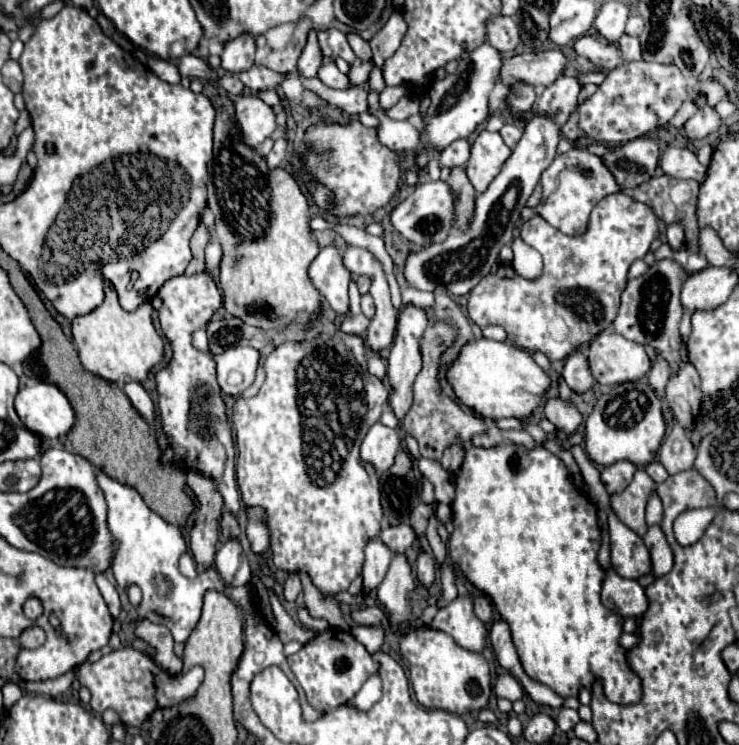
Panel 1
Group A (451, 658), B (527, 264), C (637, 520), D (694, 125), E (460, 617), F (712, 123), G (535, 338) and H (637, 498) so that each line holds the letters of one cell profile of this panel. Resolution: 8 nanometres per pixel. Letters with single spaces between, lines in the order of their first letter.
A
B
C H
D F
E
G

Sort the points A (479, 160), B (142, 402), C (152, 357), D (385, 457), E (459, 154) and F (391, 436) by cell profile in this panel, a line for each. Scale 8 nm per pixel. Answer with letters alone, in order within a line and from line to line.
A
B
C
D F
E

